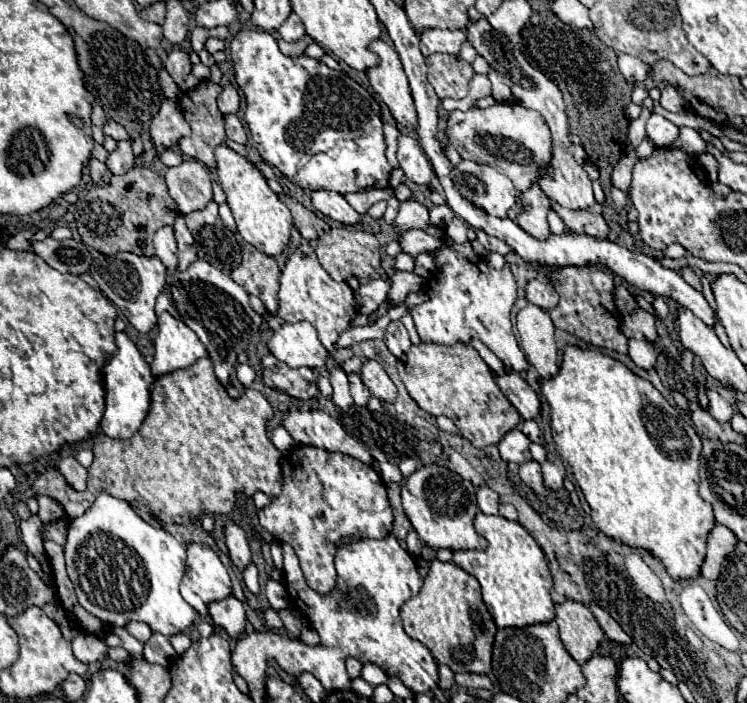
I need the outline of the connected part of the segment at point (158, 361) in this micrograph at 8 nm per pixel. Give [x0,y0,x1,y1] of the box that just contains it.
[150,312,208,376]

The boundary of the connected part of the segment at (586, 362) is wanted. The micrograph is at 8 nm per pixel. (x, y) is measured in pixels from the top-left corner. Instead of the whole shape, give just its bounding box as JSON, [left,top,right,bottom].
[542,346,716,580]

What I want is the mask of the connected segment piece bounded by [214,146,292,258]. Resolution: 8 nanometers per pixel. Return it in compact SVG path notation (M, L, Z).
M226 146L216 148L216 162L218 162L218 178L220 186L226 194L226 202L232 210L232 216L236 220L236 230L242 236L242 240L250 246L254 246L258 252L266 256L280 256L284 248L290 242L290 228L292 228L292 214L288 208L278 200L278 196L268 188L266 178L260 174L260 170L236 154L234 150Z

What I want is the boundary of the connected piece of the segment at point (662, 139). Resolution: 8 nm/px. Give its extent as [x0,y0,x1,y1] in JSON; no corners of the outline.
[646,114,678,146]

